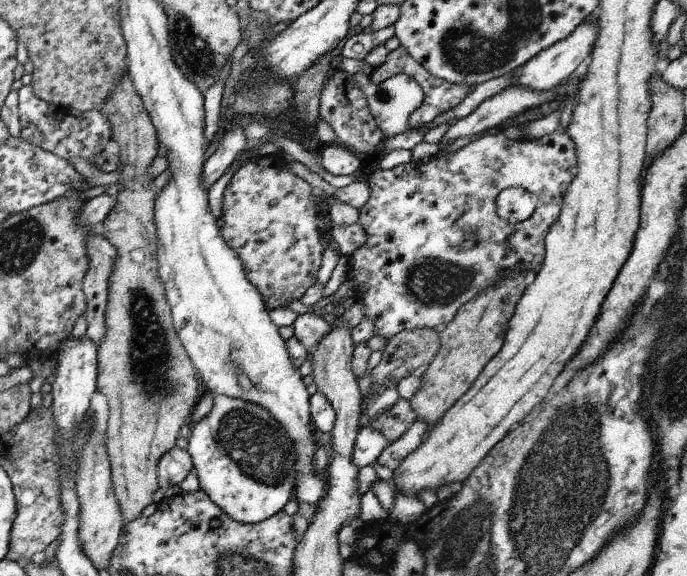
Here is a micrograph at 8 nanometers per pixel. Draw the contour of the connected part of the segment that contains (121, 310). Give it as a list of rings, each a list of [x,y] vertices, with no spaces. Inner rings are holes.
[[[128,70],[124,72],[120,84],[104,102],[101,111],[111,123],[111,138],[120,146],[118,157],[118,184],[124,189],[116,194],[116,204],[108,216],[99,225],[101,233],[119,250],[111,276],[110,303],[107,305],[107,336],[100,342],[99,348],[99,386],[98,390],[106,396],[109,406],[107,421],[106,447],[111,461],[111,477],[116,498],[119,499],[123,526],[142,516],[142,510],[158,501],[160,495],[157,464],[176,446],[180,428],[190,423],[192,410],[202,394],[202,386],[197,371],[180,342],[174,328],[168,298],[164,284],[158,276],[158,238],[154,222],[154,205],[156,192],[150,189],[154,177],[148,174],[148,168],[158,156],[158,132],[148,110],[144,108],[143,99],[136,92]]]

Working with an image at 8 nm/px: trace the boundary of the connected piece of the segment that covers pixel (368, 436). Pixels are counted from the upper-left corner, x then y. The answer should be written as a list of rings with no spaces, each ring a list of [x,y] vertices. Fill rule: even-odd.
[[[370,426],[361,428],[352,450],[352,464],[359,469],[374,464],[388,445],[388,440],[378,430]]]

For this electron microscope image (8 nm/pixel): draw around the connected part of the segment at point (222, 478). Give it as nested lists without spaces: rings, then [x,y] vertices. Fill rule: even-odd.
[[[215,395],[210,412],[190,426],[191,432],[186,446],[196,468],[199,488],[202,489],[222,512],[232,520],[244,524],[256,524],[280,512],[286,503],[294,498],[296,484],[296,458],[292,454],[292,440],[284,434],[280,422],[276,422],[270,412],[242,399],[226,395]]]

